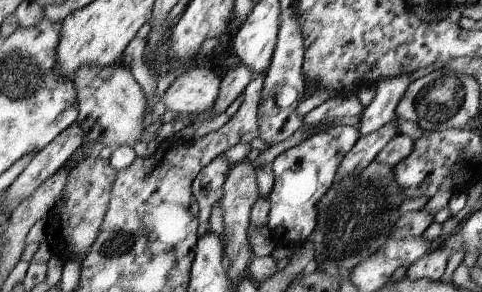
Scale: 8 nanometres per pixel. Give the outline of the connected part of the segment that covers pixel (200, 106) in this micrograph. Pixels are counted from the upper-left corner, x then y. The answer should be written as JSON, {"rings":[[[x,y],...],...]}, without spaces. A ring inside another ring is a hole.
{"rings":[[[210,67],[188,69],[172,81],[161,97],[166,110],[178,113],[204,113],[214,107],[223,79]]]}

